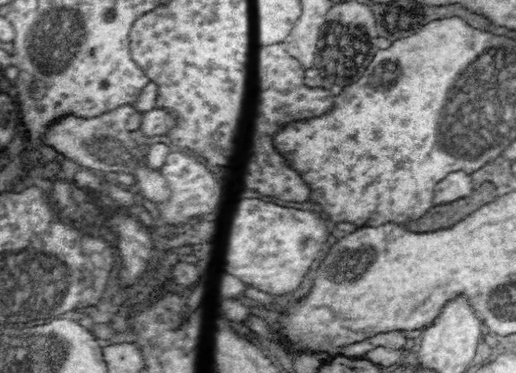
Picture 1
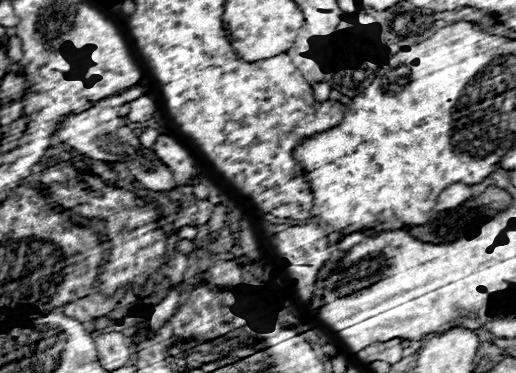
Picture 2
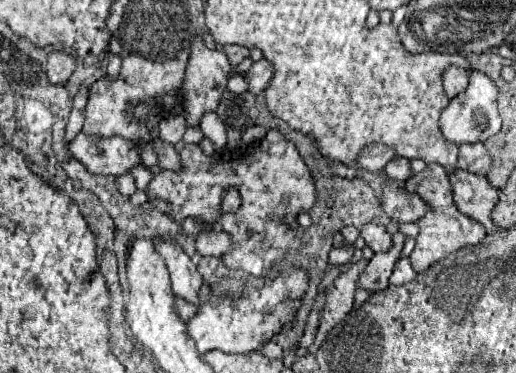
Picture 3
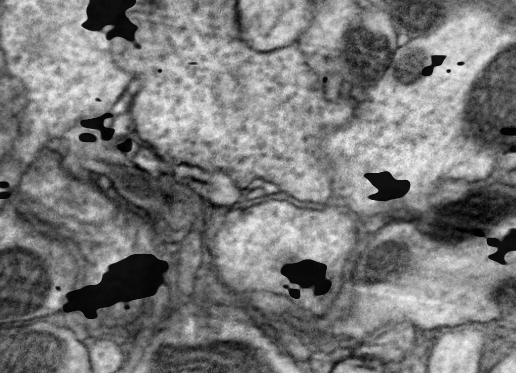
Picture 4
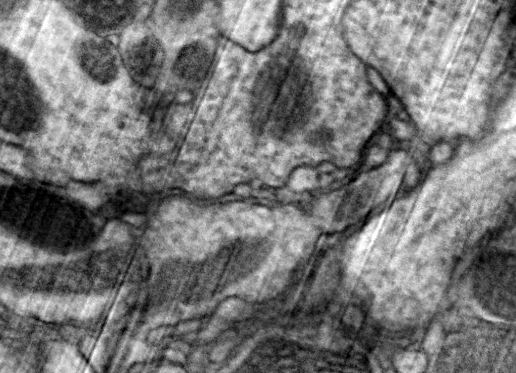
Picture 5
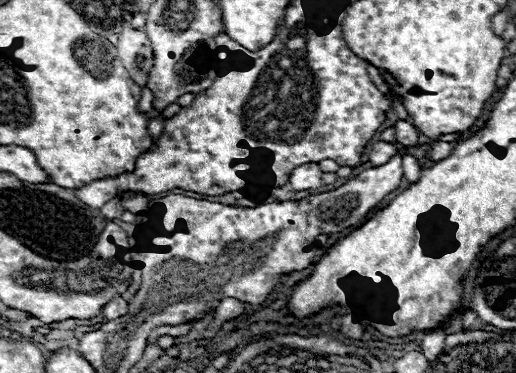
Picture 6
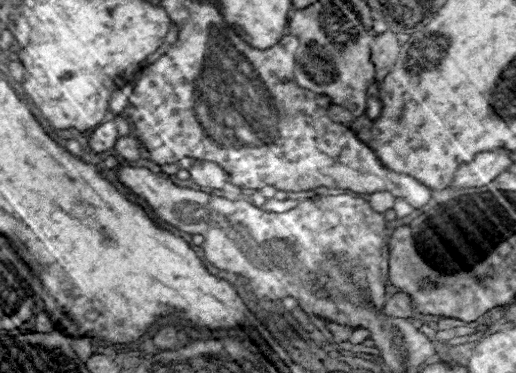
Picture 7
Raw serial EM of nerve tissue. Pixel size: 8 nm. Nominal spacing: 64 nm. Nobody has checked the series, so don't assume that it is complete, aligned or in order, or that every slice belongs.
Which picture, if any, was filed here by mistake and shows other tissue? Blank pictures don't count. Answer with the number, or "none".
3

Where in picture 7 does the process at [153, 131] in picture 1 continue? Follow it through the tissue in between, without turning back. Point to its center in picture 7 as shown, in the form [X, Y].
[101, 139]

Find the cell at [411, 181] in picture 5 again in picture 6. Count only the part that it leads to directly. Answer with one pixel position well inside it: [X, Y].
[412, 171]

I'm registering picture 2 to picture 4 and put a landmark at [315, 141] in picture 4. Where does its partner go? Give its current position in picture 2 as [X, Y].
[303, 150]

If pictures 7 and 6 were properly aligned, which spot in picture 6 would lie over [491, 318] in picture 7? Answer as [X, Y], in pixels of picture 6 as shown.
[24, 318]

